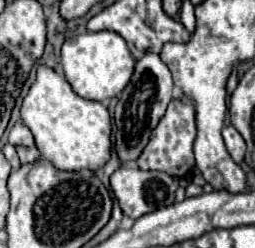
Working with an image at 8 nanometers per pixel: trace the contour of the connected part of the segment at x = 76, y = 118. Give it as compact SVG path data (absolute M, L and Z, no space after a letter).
M39 65L35 83L21 105L21 119L31 129L39 153L61 171L103 167L111 153L111 117L101 101L79 97L57 71Z

